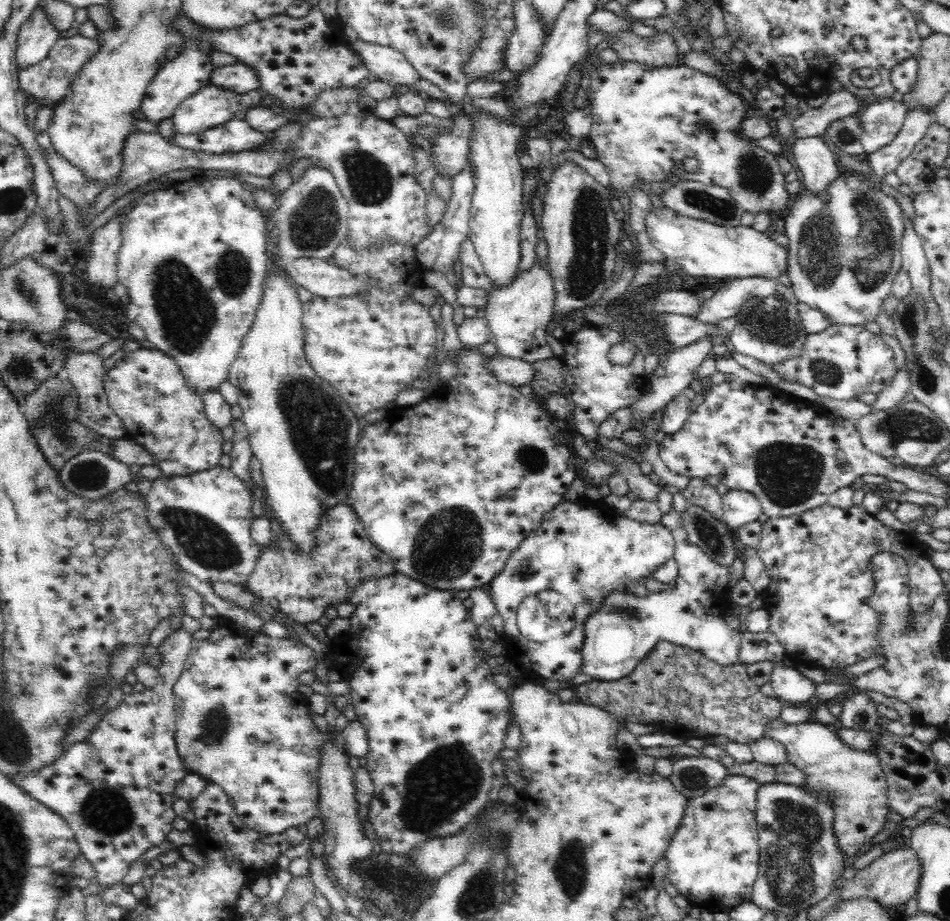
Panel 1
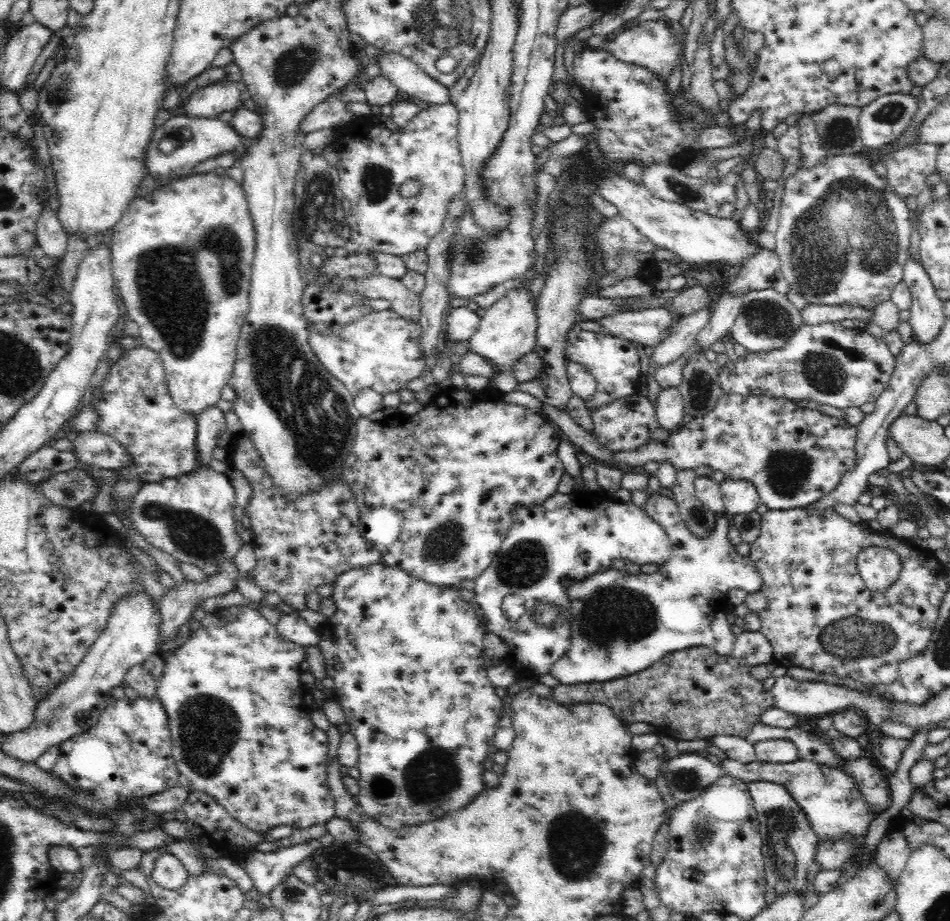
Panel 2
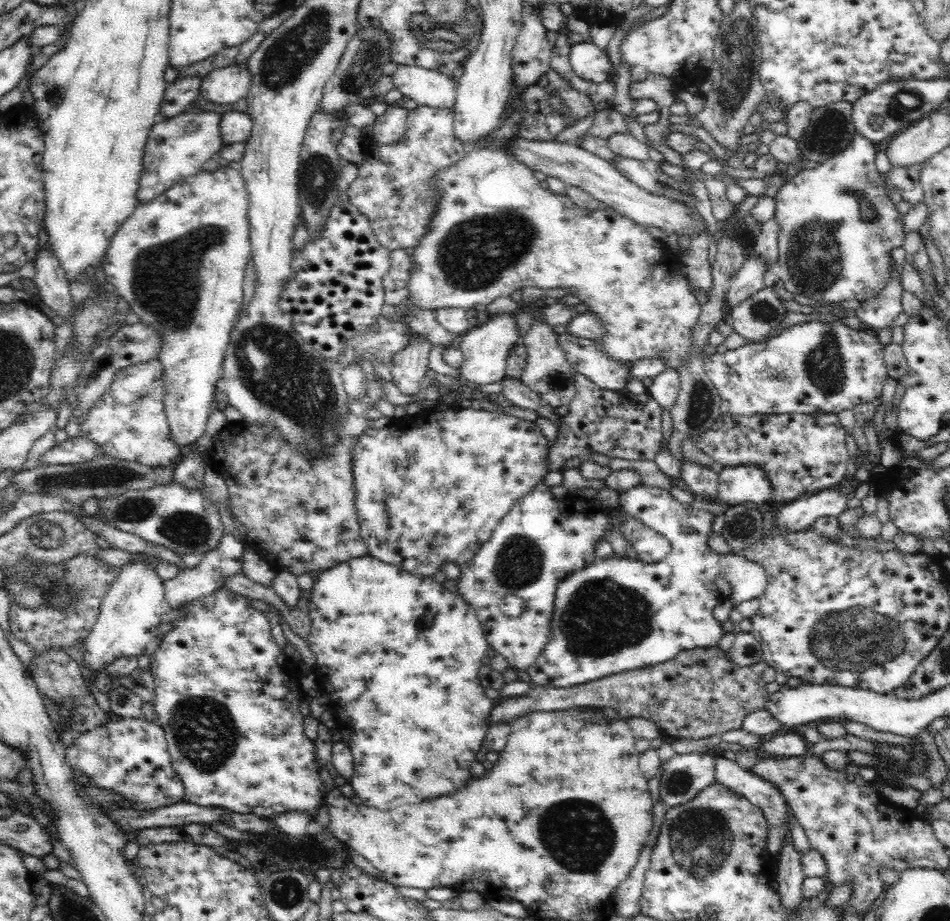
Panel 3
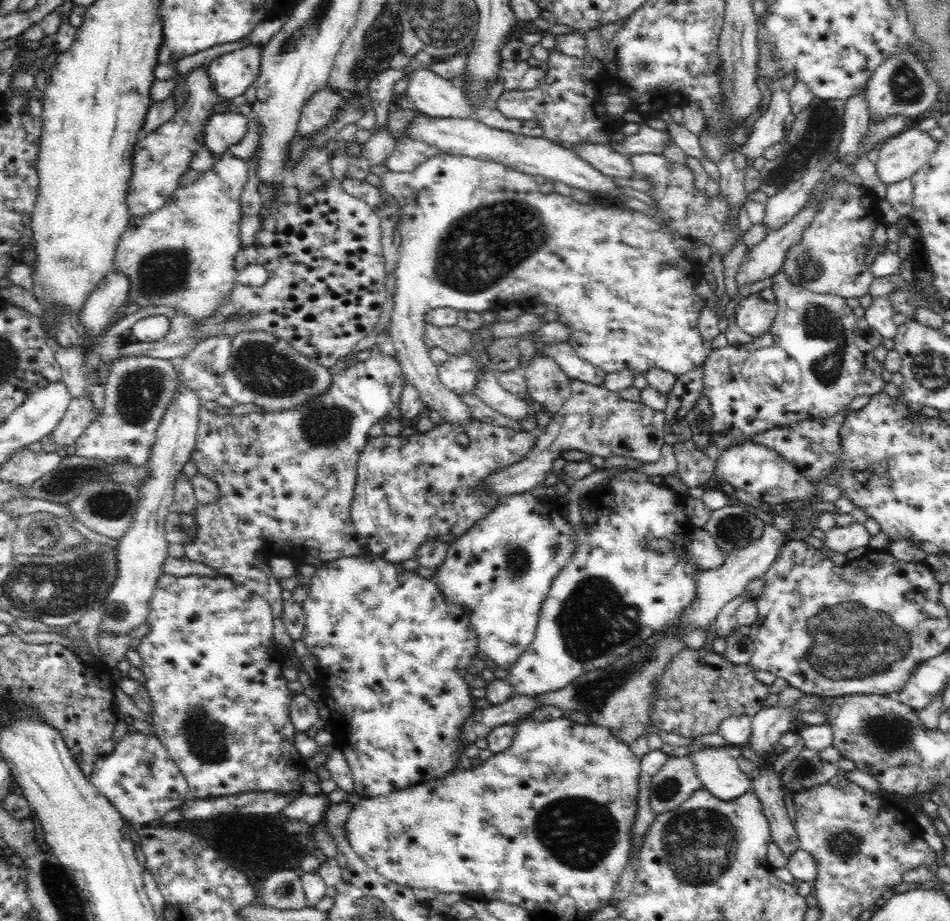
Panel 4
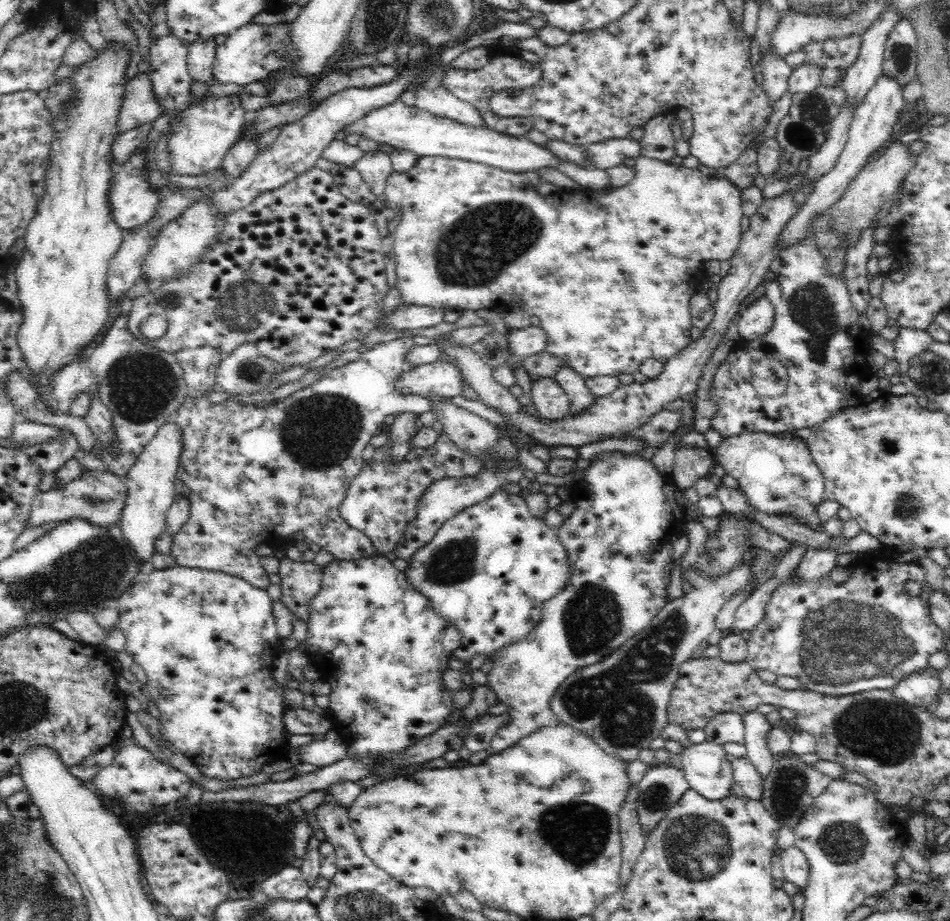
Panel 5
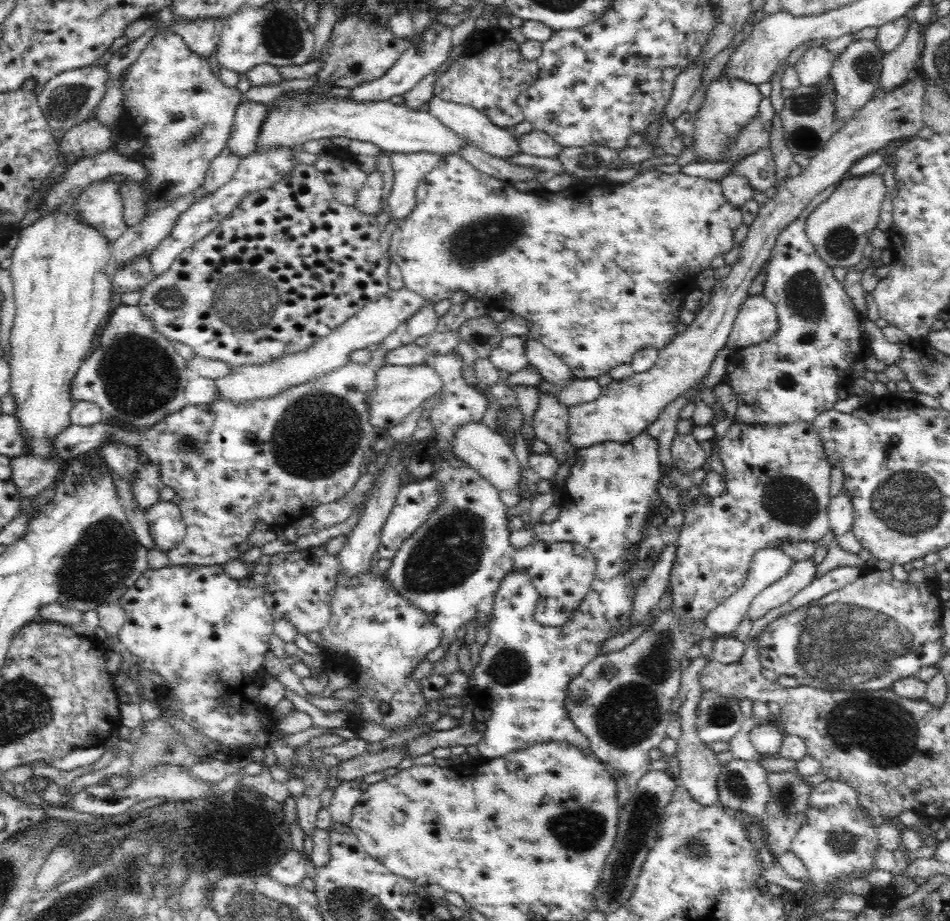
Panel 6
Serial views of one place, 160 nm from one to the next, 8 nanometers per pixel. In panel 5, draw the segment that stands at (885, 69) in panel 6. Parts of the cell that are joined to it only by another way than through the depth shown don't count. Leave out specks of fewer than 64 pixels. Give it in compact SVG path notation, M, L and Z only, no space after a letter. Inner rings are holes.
M883 72L881 76L878 76L877 82L866 94L862 105L856 109L854 122L852 122L849 130L849 140L844 151L840 154L836 165L817 180L807 203L799 208L799 213L784 228L784 234L780 235L779 245L777 246L779 250L784 250L784 246L792 246L792 242L802 239L807 234L809 226L807 223L810 223L812 218L818 215L819 212L823 214L828 210L828 206L836 198L839 198L842 192L846 190L849 182L852 182L852 178L867 164L868 158L891 138L892 129L897 122L899 111L902 111L905 106L907 104L903 98L903 88L892 77L884 75Z

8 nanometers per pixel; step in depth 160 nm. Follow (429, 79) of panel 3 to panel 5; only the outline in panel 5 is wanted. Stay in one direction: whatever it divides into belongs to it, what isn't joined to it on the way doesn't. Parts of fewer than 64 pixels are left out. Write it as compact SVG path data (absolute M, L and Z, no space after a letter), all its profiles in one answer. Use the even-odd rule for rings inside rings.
M418 86L414 88L414 94L416 95L415 106L420 110L426 110L434 116L454 120L463 126L488 130L482 115L472 104L459 100L441 86L434 92Z

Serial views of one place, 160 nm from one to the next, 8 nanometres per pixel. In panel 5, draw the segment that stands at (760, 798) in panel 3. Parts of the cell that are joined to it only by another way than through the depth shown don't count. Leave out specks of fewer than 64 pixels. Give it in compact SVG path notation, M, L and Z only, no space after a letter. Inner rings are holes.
M706 741L692 743L690 746L683 748L680 759L686 782L690 785L690 789L698 792L700 796L716 801L722 800L733 793L731 762L726 759L721 747L710 745Z

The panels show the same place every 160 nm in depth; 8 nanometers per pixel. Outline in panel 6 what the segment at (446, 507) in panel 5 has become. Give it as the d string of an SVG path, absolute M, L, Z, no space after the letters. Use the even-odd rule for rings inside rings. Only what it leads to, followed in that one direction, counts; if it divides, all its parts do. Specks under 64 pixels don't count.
M428 478L405 481L398 490L394 506L390 508L390 514L388 514L388 518L380 530L380 540L378 540L378 548L376 548L380 559L391 560L402 542L410 538L412 530L416 530L422 522L426 522L428 514L438 506L438 502L440 502L440 491L438 491L436 481Z

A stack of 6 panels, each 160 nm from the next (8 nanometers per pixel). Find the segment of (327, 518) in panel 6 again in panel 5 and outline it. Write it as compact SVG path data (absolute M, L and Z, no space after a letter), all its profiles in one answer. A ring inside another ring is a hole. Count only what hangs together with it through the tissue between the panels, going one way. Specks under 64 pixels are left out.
M443 433L429 449L414 447L397 465L371 460L348 487L338 506L338 515L352 528L363 532L373 543L376 552L390 552L400 540L404 526L416 514L416 498L438 478L469 477L479 473L485 462L464 453Z

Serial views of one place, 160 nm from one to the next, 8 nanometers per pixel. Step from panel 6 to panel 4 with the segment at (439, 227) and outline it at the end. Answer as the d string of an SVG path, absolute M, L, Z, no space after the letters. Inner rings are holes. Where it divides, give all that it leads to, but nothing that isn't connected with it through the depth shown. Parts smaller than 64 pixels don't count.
M438 154L428 158L424 163L416 166L412 172L392 172L385 166L376 166L371 172L380 179L380 186L386 190L389 198L396 200L400 206L400 220L398 228L400 232L400 246L398 247L398 266L394 270L396 279L396 291L394 294L394 306L391 312L391 319L388 325L388 333L394 345L395 356L408 382L416 387L420 394L420 400L424 403L426 412L436 410L443 418L444 423L460 425L463 427L473 421L470 409L456 393L448 390L438 379L437 367L428 357L428 348L424 345L424 314L428 310L436 308L453 308L457 311L494 311L505 305L518 304L523 310L534 304L545 304L546 310L554 311L557 315L556 321L560 321L570 329L570 336L566 343L576 351L576 355L581 360L588 362L592 367L604 373L622 372L630 370L636 374L646 373L652 368L658 368L673 375L686 374L694 367L700 366L707 359L708 349L704 348L703 337L699 333L696 322L698 314L704 306L705 299L701 299L694 292L694 274L692 274L692 264L688 260L688 252L702 245L708 246L711 254L724 257L740 242L742 232L739 229L737 219L732 219L732 209L727 198L718 190L716 196L706 196L704 189L697 189L695 185L694 173L692 169L678 162L666 159L660 154L638 154L630 158L632 169L641 178L652 184L648 194L659 203L661 209L662 226L656 223L653 218L632 208L624 209L624 205L604 205L604 196L595 196L596 200L590 203L578 202L572 197L556 193L549 195L540 193L539 184L529 174L512 170L496 162L484 161L483 159L468 158L466 156Z

